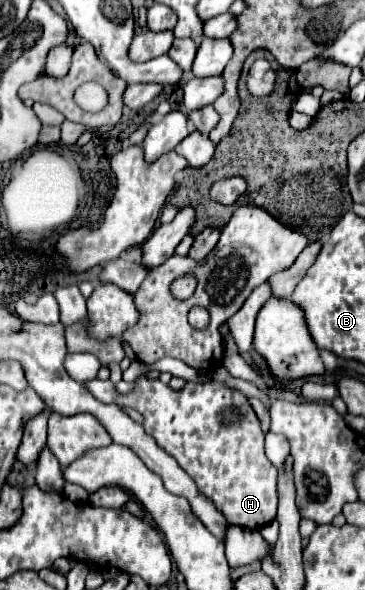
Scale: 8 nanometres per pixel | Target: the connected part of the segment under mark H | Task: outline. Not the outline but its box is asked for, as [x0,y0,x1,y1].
[82,372,278,530]

